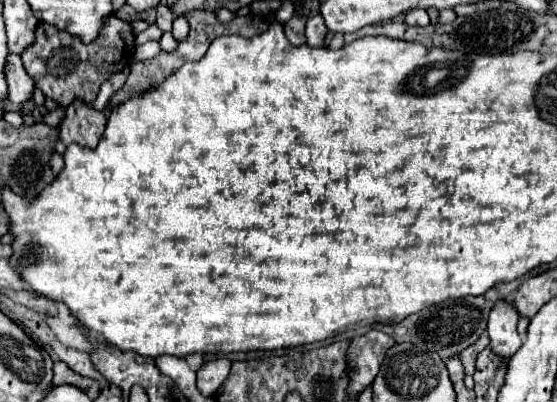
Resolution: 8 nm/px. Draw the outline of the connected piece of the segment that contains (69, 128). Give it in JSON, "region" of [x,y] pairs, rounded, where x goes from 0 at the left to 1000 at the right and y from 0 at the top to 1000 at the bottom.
{"region":[[[136,246],[122,266],[115,266],[115,296],[104,311],[104,341],[115,361],[126,356],[147,356],[172,366],[176,346],[183,341],[190,311],[187,276],[176,276],[151,251]]]}

